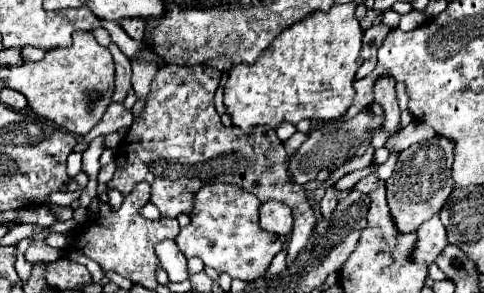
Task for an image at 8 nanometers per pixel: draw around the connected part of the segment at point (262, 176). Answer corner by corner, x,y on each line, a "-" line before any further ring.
162,65
154,77
152,89
146,97
146,107
142,113
134,119
128,135
122,137
114,159
116,159
116,173
112,181
108,181
108,191
118,189
124,197
132,191
132,187
140,181
148,181
152,187
150,203
154,203
162,217
178,217
180,213
190,213
192,197
200,187
206,183
234,183
244,187
248,193
254,193
260,203
268,199
278,199
292,207
294,213
294,231
290,235
288,243
288,263
296,259
304,243
308,243
308,237
314,229
316,215
308,201
306,189
302,185
296,185
288,173
288,153
284,151
284,145
276,137
276,131
270,127
254,127
254,133
246,135
238,127
224,127
220,123
220,115
214,109
214,93
220,85
220,75
212,67
206,65
194,65
194,67
178,67
178,65

